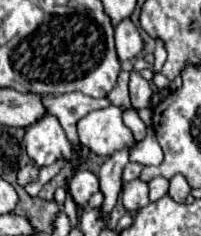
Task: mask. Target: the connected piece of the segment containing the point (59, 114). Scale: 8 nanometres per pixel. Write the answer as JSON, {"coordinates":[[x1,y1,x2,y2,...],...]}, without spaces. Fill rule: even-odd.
{"coordinates":[[80,92,72,94,62,94,62,96,44,96,44,104,48,104,48,114,56,116,66,130,70,142,74,148,78,148,78,134,76,134,76,124,82,116,86,116,90,110,96,108,106,108,110,106,108,98,90,98]]}

